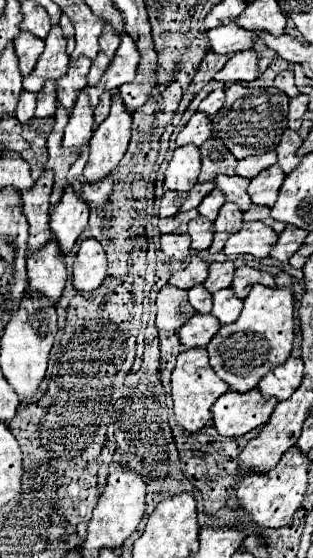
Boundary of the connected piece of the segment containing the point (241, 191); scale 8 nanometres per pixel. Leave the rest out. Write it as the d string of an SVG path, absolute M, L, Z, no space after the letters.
M218 175L214 183L226 195L226 201L236 203L242 211L248 211L250 209L252 201L250 201L250 195L246 191L248 189L248 183L250 183L248 179L242 179L238 175L234 175L234 177L230 177L230 175Z

